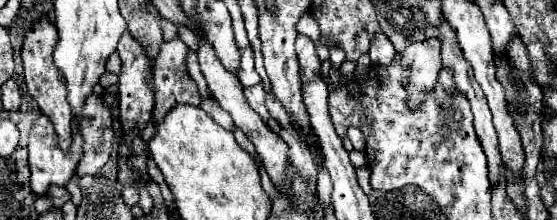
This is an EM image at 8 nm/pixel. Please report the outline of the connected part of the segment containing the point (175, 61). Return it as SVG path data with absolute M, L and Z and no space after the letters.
M180 38L164 42L160 46L154 70L156 106L152 114L152 124L160 122L160 118L164 118L168 110L180 104L200 106L202 98L198 86L186 72L186 56L188 56L188 46Z

